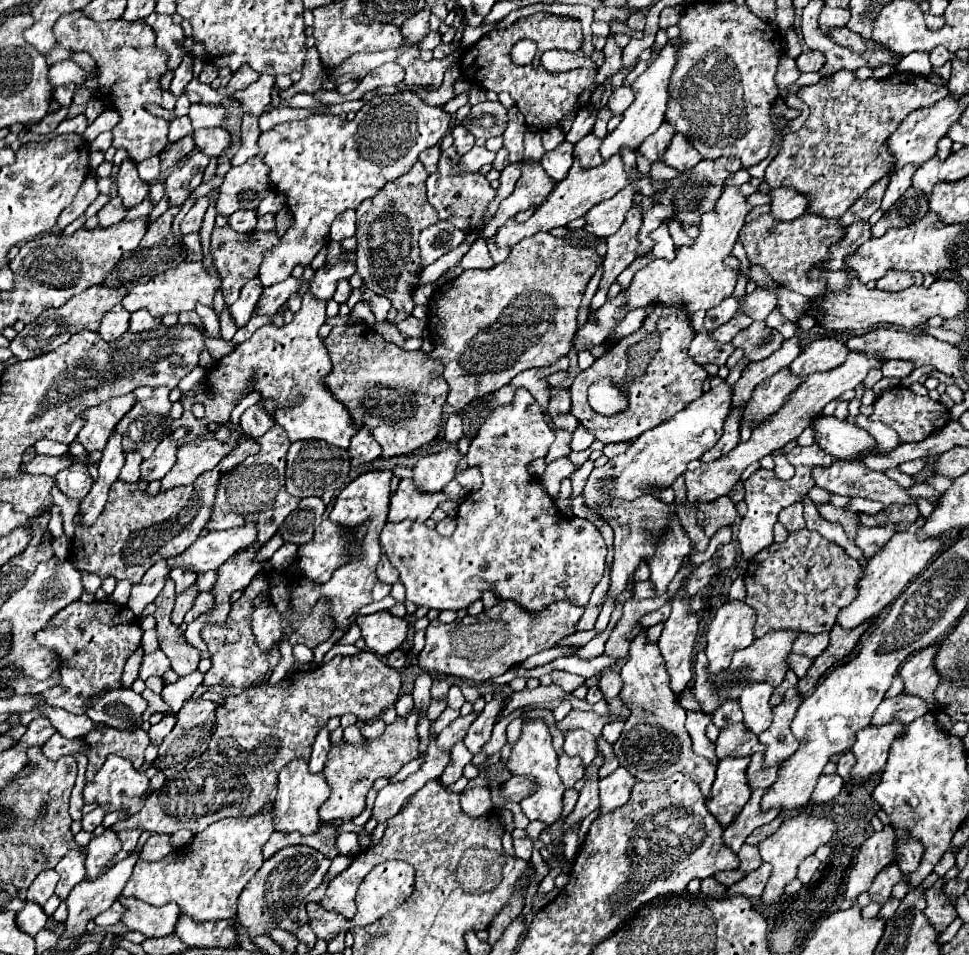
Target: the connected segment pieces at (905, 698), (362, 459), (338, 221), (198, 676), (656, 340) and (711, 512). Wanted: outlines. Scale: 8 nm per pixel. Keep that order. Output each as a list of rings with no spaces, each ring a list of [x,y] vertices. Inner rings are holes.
[[[896,695],[892,699],[884,699],[878,705],[872,715],[872,727],[880,727],[890,721],[900,721],[902,725],[908,725],[928,711],[932,711],[932,707],[924,699],[912,695]]]
[[[362,427],[350,441],[350,463],[352,467],[358,467],[358,465],[364,465],[364,463],[372,463],[374,459],[380,457],[382,449],[380,445],[372,439],[368,427]]]
[[[350,209],[350,211],[340,213],[334,219],[334,223],[330,227],[330,239],[332,241],[342,241],[346,237],[352,237],[354,231],[356,231],[356,211]]]
[[[192,671],[190,675],[180,677],[176,683],[166,685],[162,689],[162,699],[170,707],[170,713],[178,713],[180,707],[186,703],[186,699],[190,699],[190,695],[194,693],[194,689],[200,683],[202,683],[202,673],[200,671]]]
[[[654,307],[636,333],[620,339],[600,359],[596,359],[590,369],[582,371],[574,379],[570,385],[570,413],[588,433],[592,433],[602,443],[634,441],[650,427],[658,427],[660,423],[672,419],[682,407],[704,393],[702,383],[708,377],[704,367],[696,365],[688,357],[688,345],[692,337],[694,331],[690,327],[688,315],[682,315],[682,311],[670,311],[670,307]],[[604,377],[610,377],[620,391],[630,395],[628,409],[614,415],[602,415],[590,407],[588,387]]]
[[[728,496],[719,497],[710,503],[700,503],[697,508],[704,512],[703,530],[709,538],[722,525],[732,525],[738,514],[735,504]]]

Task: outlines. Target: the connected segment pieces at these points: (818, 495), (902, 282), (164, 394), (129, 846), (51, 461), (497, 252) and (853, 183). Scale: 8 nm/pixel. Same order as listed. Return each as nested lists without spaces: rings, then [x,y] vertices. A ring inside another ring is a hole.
[[[818,486],[812,487],[808,493],[808,496],[816,506],[822,503],[828,503],[830,501],[830,495],[830,492],[819,488]]]
[[[890,269],[882,279],[876,281],[876,289],[882,289],[882,291],[902,291],[912,285],[922,285],[922,273]]]
[[[158,387],[158,389],[154,389],[154,395],[150,397],[150,399],[146,399],[146,401],[138,401],[132,409],[130,409],[130,413],[126,413],[126,417],[118,423],[118,427],[114,429],[118,435],[122,435],[122,447],[124,447],[124,451],[128,453],[128,451],[138,451],[144,459],[146,457],[150,457],[152,453],[154,453],[154,447],[158,447],[158,443],[170,433],[170,423],[172,423],[172,419],[168,417],[168,413],[170,413],[170,407],[172,407],[172,403],[170,403],[170,399],[168,399],[168,389],[164,389],[164,387]]]
[[[134,829],[134,831],[122,831],[118,833],[120,841],[122,841],[122,849],[124,851],[134,851],[136,845],[138,845],[138,837],[140,837],[140,831]]]
[[[64,453],[64,455],[58,455],[58,457],[50,457],[50,455],[36,455],[30,463],[24,463],[22,465],[22,471],[28,471],[28,473],[44,473],[44,475],[50,475],[50,477],[56,477],[58,471],[66,469],[68,465],[74,463],[74,455],[72,453]]]
[[[488,237],[486,241],[488,241],[488,249],[490,249],[490,255],[492,255],[492,259],[494,259],[496,263],[502,263],[502,261],[506,261],[506,255],[508,255],[508,251],[510,251],[510,249],[508,249],[508,247],[498,247],[494,237]]]
[[[838,71],[830,77],[822,77],[816,85],[804,85],[798,89],[798,97],[810,107],[810,117],[798,133],[782,139],[780,151],[766,167],[766,181],[770,187],[794,187],[798,193],[806,195],[808,213],[824,219],[838,219],[886,173],[886,139],[896,131],[898,123],[910,111],[930,107],[948,93],[947,87],[936,85],[928,77],[916,73],[892,73],[884,79],[856,79],[852,71]]]

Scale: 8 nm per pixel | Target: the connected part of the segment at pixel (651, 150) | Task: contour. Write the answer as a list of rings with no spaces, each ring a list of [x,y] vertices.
[[[662,123],[662,127],[658,127],[658,131],[654,135],[650,135],[642,141],[642,145],[638,147],[638,153],[642,157],[646,157],[650,163],[664,161],[664,153],[666,153],[666,147],[670,145],[672,135],[674,135],[674,129],[668,123]]]

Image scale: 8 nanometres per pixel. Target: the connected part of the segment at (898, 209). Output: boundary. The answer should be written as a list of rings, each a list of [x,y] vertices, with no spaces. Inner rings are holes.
[[[912,187],[892,205],[888,213],[882,215],[882,219],[872,227],[872,237],[882,237],[888,229],[908,227],[910,223],[916,223],[928,213],[928,195],[922,191],[914,191]]]

